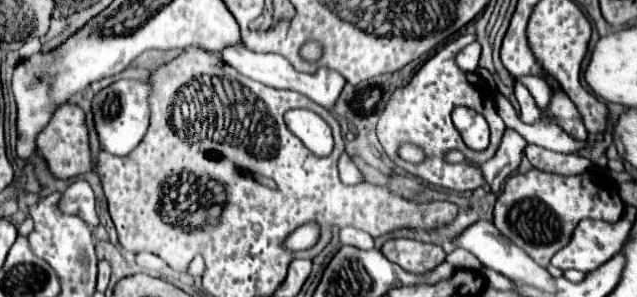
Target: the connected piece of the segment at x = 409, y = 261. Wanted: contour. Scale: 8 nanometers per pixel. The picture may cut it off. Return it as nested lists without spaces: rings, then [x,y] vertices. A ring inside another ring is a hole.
[[[391,238],[381,246],[381,252],[403,270],[411,274],[427,274],[439,264],[445,262],[445,252],[441,246],[405,240],[405,238]]]

